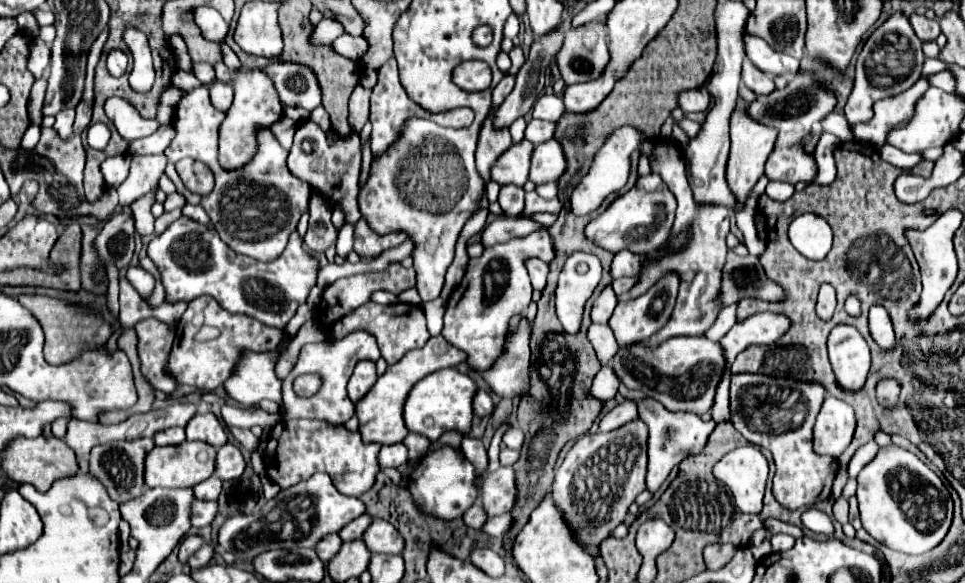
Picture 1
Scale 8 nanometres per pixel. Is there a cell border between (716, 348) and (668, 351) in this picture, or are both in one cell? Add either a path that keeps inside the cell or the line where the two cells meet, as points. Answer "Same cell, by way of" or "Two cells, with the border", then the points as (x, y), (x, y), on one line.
Same cell, by way of (692, 344)

